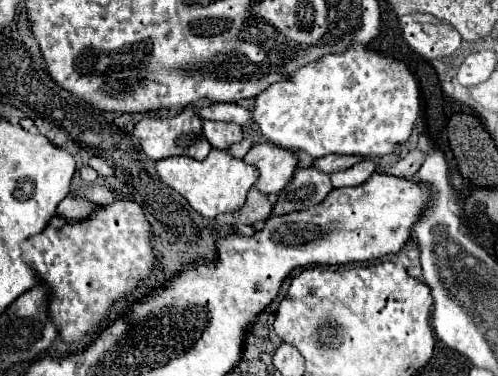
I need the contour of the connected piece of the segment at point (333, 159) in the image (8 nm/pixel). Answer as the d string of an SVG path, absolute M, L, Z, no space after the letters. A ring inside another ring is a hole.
M325 155L321 159L315 161L315 167L323 173L335 173L335 171L345 171L349 167L353 167L355 163L359 163L361 157L351 157L351 155Z

